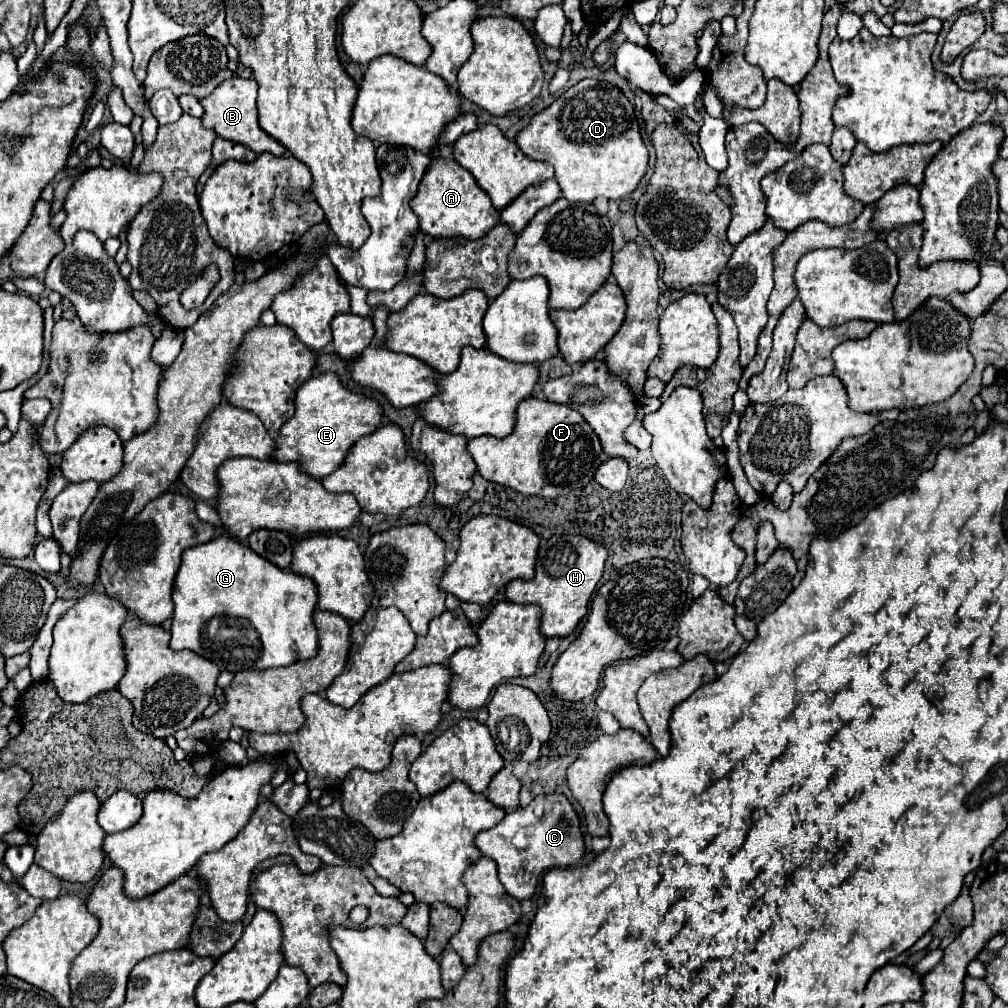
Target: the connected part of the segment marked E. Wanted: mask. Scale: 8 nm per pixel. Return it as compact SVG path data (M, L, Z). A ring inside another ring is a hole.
M335 372L317 374L307 380L295 396L297 412L291 420L281 426L281 434L275 440L275 460L299 462L313 478L325 478L345 462L355 442L363 436L373 434L381 420L383 408L377 400L345 388Z

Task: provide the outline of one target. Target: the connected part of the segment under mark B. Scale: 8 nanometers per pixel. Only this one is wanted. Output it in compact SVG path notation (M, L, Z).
M239 76L229 78L227 82L223 82L215 92L211 92L207 98L201 100L205 114L203 114L203 126L215 130L221 138L227 140L235 140L247 148L251 148L255 154L263 154L263 152L271 152L273 156L283 156L287 154L287 150L281 146L281 142L277 142L275 138L271 138L257 122L257 82L253 78L245 80Z

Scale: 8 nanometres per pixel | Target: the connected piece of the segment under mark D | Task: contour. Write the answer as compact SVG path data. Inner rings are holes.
M583 78L579 84L571 86L567 92L563 92L549 108L535 114L525 130L517 134L517 146L533 160L547 160L555 168L555 180L559 182L563 190L563 198L571 202L593 202L599 196L605 196L609 200L621 200L627 194L631 194L641 178L647 172L649 164L649 150L641 138L639 122L635 114L629 114L623 100L627 96L605 80L595 78Z

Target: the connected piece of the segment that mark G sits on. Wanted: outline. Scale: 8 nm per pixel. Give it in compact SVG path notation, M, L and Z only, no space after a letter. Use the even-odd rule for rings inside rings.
M217 536L183 552L173 602L171 648L193 650L215 662L221 670L233 674L241 670L267 670L317 654L319 634L313 624L317 606L315 582L277 568L233 538Z

